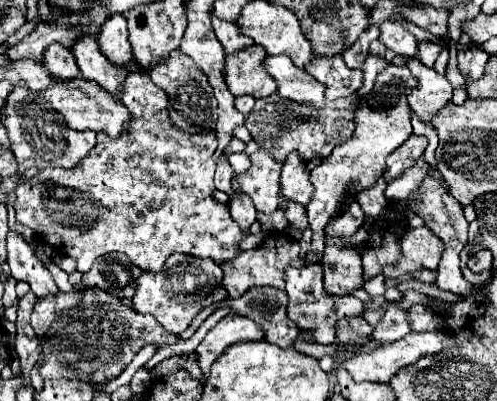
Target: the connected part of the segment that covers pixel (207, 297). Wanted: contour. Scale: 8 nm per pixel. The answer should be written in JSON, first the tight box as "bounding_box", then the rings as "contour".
{"bounding_box":[133,254,227,334],"contour":[[[175,254],[171,256],[163,272],[153,274],[153,272],[143,272],[137,278],[137,288],[133,296],[133,308],[139,314],[151,314],[163,330],[171,334],[181,334],[183,330],[189,328],[191,320],[209,304],[217,304],[227,298],[227,292],[217,292],[211,294],[215,286],[221,288],[221,268],[213,260],[195,260],[193,256],[183,256]]]}

